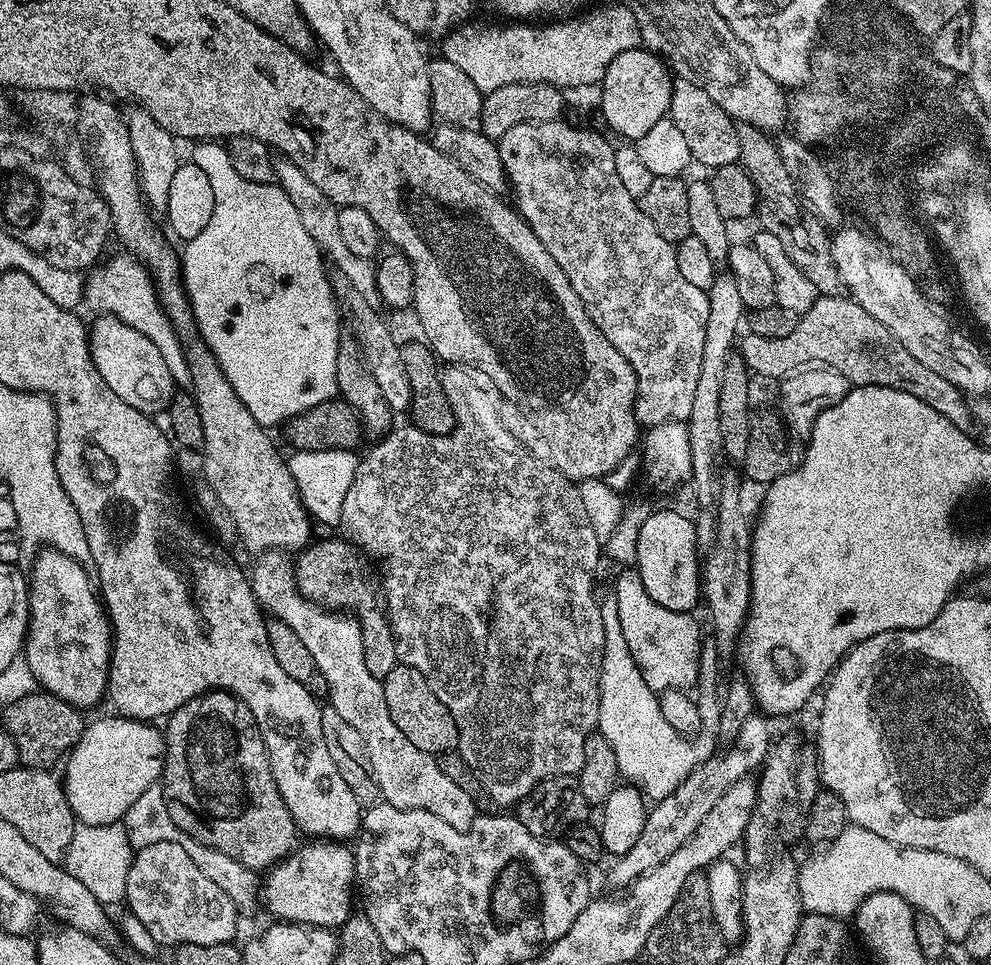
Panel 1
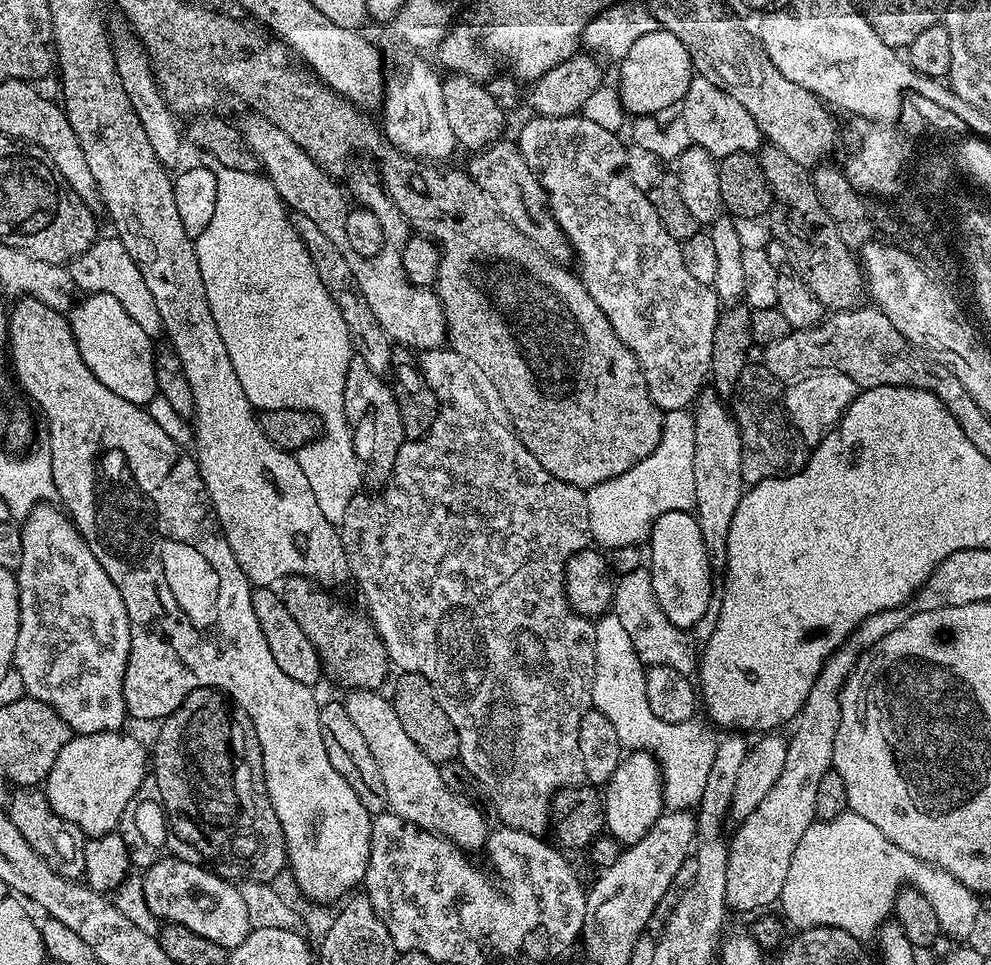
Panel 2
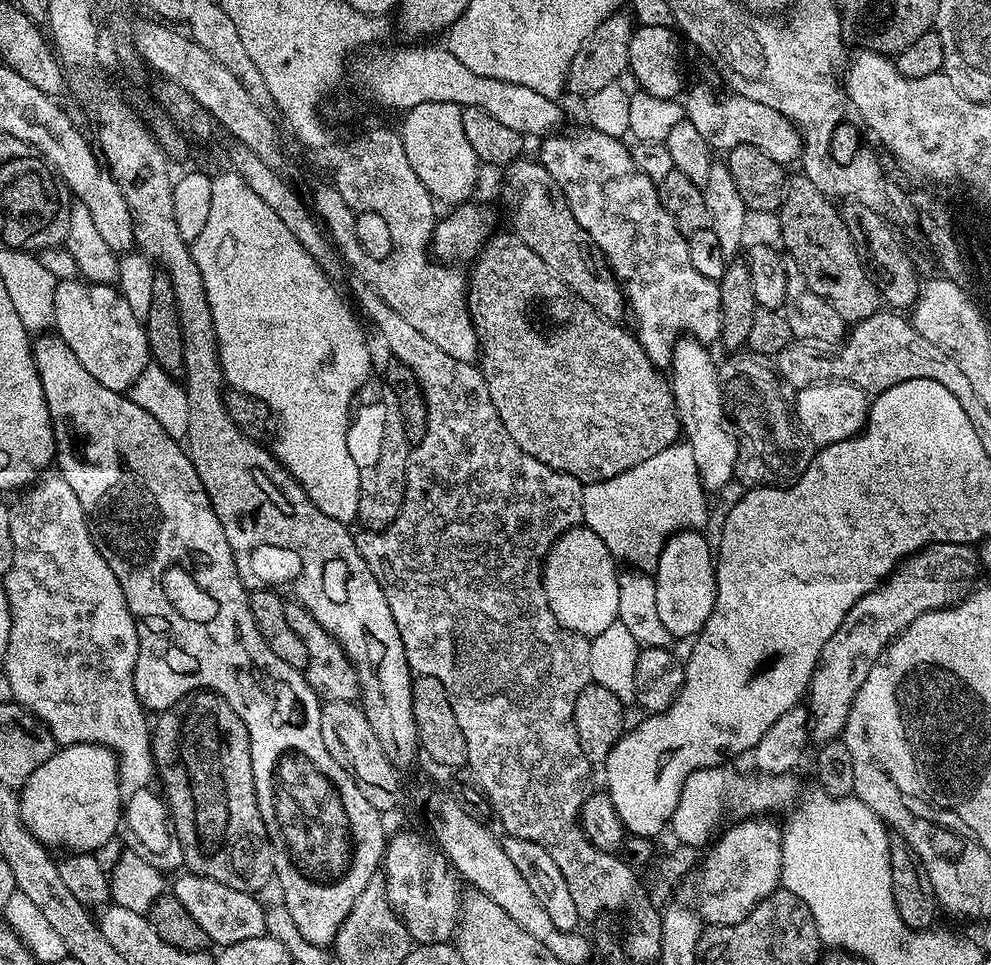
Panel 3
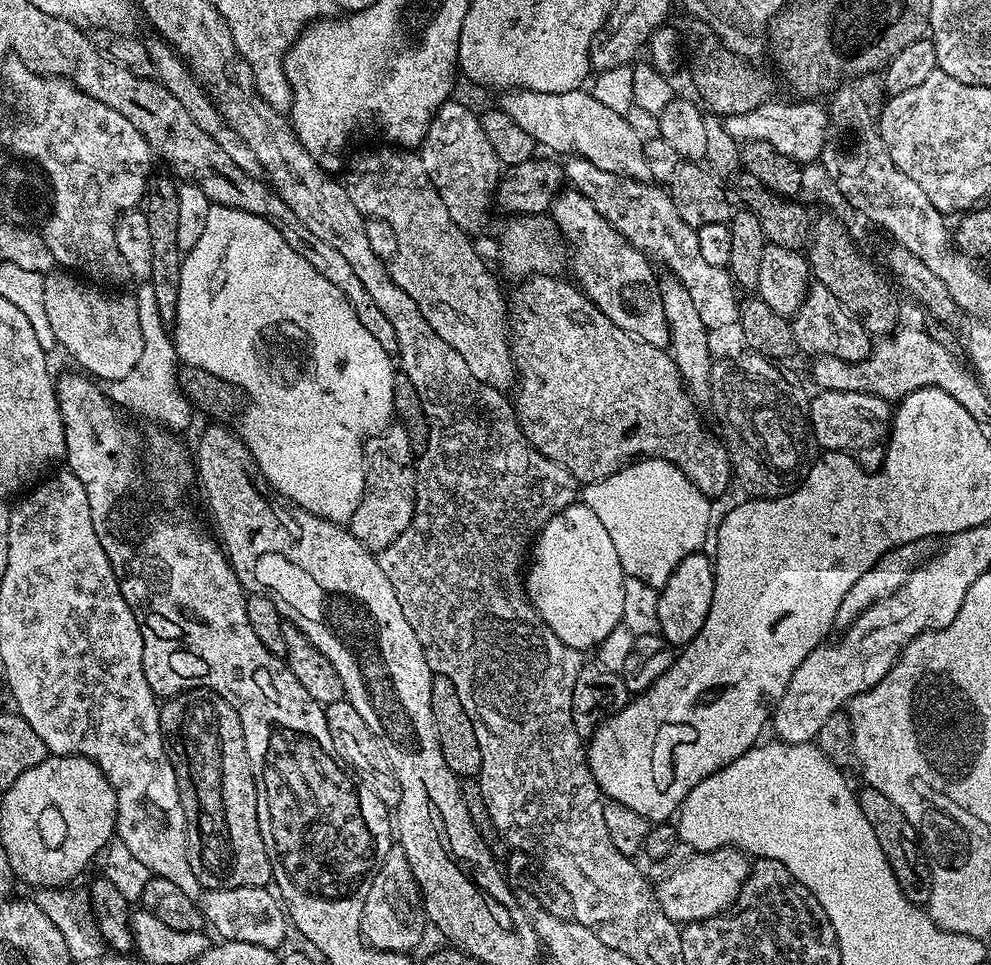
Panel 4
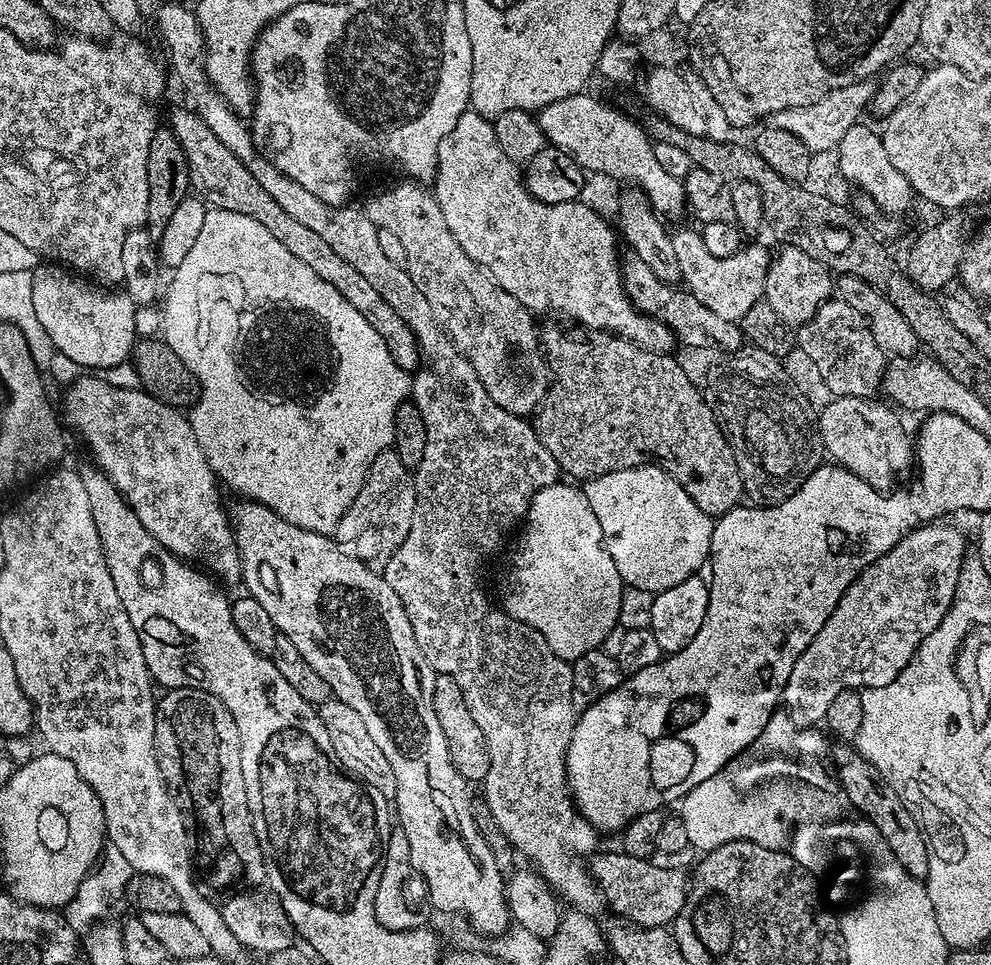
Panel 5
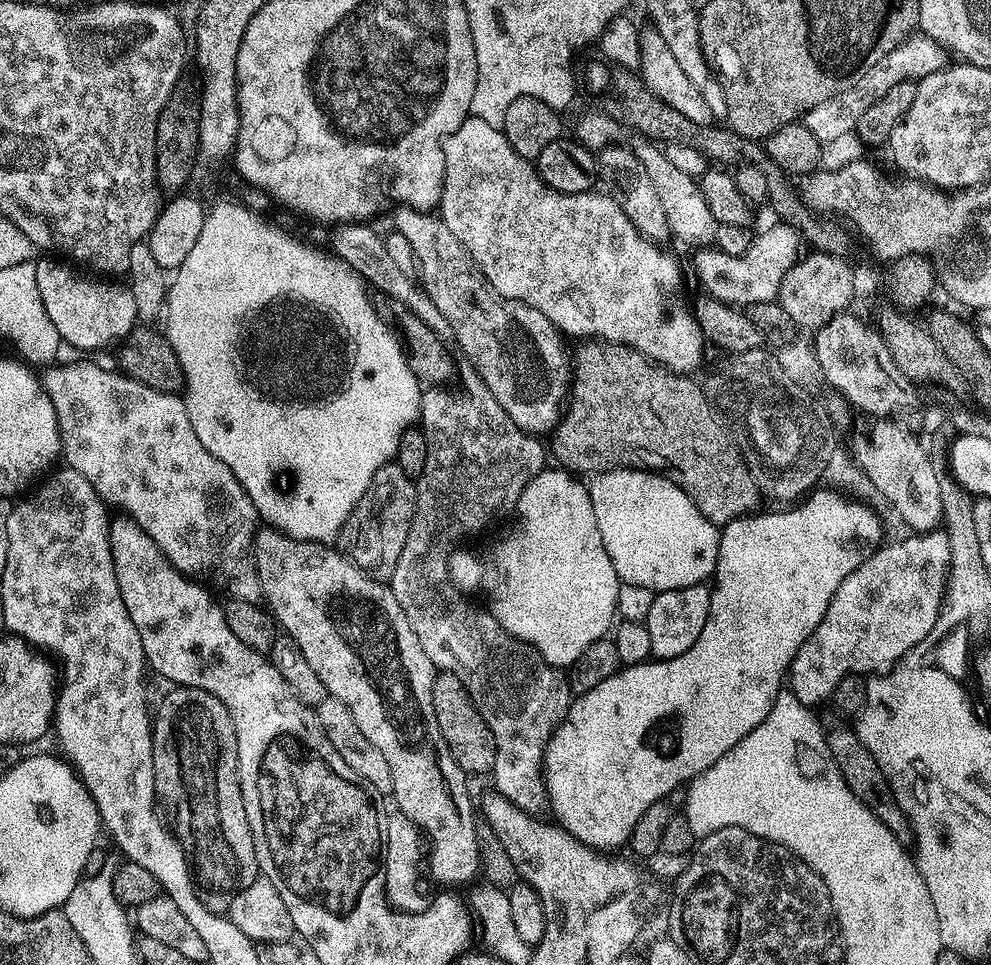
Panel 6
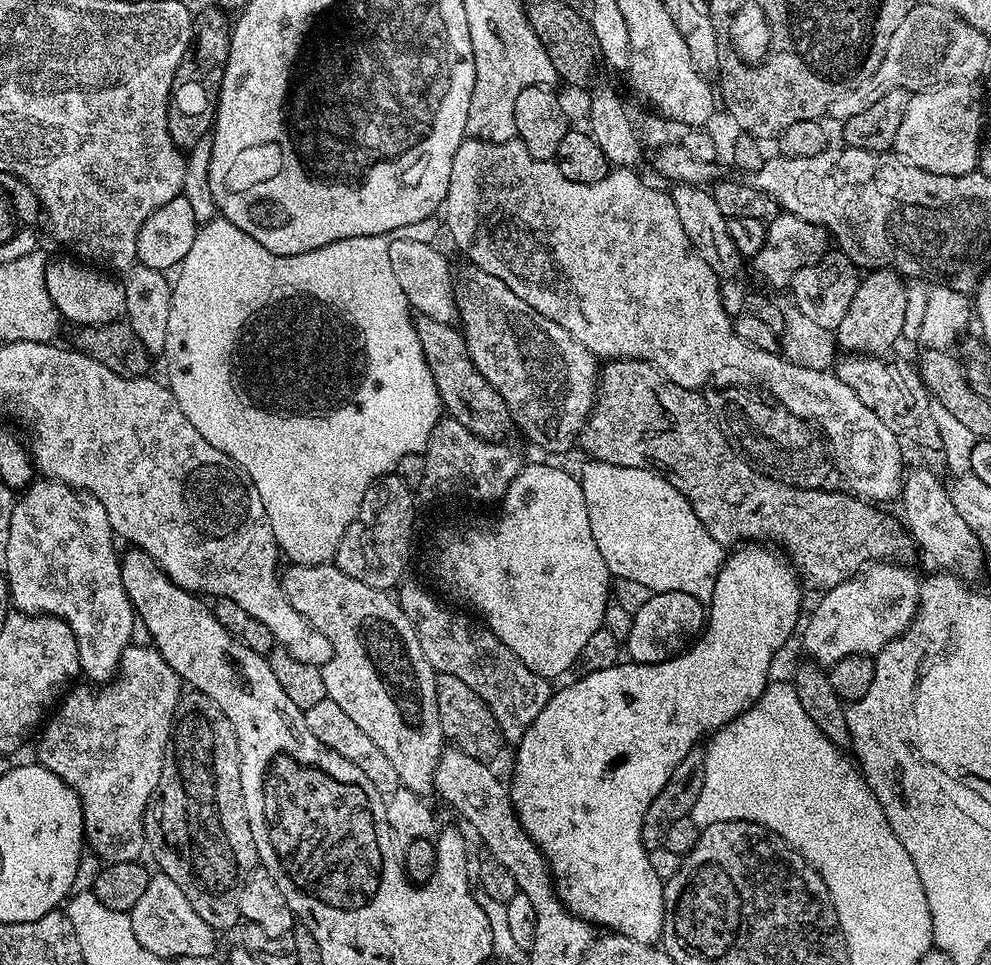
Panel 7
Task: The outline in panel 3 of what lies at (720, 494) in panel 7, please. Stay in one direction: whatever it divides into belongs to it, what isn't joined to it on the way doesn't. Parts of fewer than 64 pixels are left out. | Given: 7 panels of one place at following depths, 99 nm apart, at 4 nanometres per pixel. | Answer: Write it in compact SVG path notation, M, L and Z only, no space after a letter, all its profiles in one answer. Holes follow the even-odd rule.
M497 231L492 239L480 249L479 256L471 265L472 276L467 277L468 285L468 313L472 316L472 325L476 327L476 337L480 339L480 354L478 367L484 373L484 381L490 390L490 402L494 402L494 410L498 410L498 418L502 418L502 426L506 426L506 434L530 454L530 458L538 458L546 466L550 466L559 472L570 474L578 478L580 483L587 486L597 484L603 480L614 478L634 466L638 462L646 462L646 458L654 458L654 454L662 454L670 445L681 439L682 429L680 419L676 413L676 403L672 397L672 390L667 379L664 380L661 373L650 362L646 350L636 340L631 331L623 328L623 323L615 320L607 320L600 315L595 308L578 298L565 284L522 242L519 236L511 231Z

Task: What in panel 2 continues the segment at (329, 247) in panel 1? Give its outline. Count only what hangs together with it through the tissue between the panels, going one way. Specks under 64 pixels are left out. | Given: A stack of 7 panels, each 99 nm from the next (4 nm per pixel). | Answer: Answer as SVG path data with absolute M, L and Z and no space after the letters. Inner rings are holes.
M248 114L244 121L239 121L238 127L246 138L246 146L254 150L263 175L267 176L274 190L278 190L285 205L292 212L310 218L310 222L315 222L318 230L322 230L322 234L326 234L326 238L330 238L330 242L338 246L342 258L346 258L350 270L354 270L354 278L358 278L362 298L366 298L370 310L374 310L374 318L378 318L388 337L397 345L413 350L441 347L448 334L444 308L432 288L419 288L406 278L402 266L402 250L410 235L410 225L395 202L389 198L388 189L383 183L373 173L373 177L368 172L356 172L352 176L352 196L356 199L355 203L359 207L369 208L378 217L378 222L382 222L384 235L384 245L380 253L374 258L362 258L362 254L354 254L350 237L346 234L350 203L344 197L343 190L336 185L339 183L327 172L323 172L314 162L314 158L310 158L310 154L306 154L306 150L302 150L302 146L294 142L294 138L290 138L290 134L278 130L274 122Z

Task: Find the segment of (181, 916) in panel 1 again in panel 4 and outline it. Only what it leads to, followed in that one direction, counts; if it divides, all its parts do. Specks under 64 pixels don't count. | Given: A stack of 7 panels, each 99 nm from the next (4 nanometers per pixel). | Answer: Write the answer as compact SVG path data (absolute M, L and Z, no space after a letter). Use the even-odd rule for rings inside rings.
M213 886L199 897L204 923L217 932L220 940L254 942L254 946L279 949L284 935L290 932L290 921L281 901L268 888L221 888Z

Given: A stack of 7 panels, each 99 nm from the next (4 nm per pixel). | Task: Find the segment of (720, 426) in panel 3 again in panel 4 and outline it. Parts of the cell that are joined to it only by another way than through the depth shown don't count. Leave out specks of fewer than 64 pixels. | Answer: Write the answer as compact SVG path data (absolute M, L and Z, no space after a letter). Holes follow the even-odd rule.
M664 274L659 277L658 287L660 290L660 301L664 307L664 320L670 329L670 351L672 361L678 366L680 376L693 400L697 402L707 401L712 390L712 366L714 357L708 349L708 336L710 330L698 318L698 310L690 299L690 294L677 276Z

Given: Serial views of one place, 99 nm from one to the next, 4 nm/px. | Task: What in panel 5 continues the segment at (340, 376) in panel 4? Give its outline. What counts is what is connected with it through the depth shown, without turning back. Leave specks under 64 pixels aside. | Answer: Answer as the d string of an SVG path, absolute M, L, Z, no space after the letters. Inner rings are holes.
M209 207L206 222L202 222L202 230L193 248L167 281L163 304L162 339L174 354L178 354L178 358L182 358L182 362L186 362L186 366L190 366L194 378L198 378L200 383L200 397L187 413L187 418L192 424L194 438L198 438L198 446L202 446L202 454L206 454L217 477L227 487L229 484L234 491L241 492L241 497L265 504L274 510L274 514L286 518L286 522L302 526L302 530L335 533L342 514L346 514L354 498L358 498L358 490L362 490L374 458L378 458L382 449L393 447L396 411L410 396L409 373L402 371L398 362L390 358L382 334L362 318L360 311L335 286L310 270L306 262L294 258L294 254L290 254L290 250L286 250L286 246L282 246L266 226L262 226L262 222L254 222L254 218L246 218L246 214L234 214L234 210L221 208Z

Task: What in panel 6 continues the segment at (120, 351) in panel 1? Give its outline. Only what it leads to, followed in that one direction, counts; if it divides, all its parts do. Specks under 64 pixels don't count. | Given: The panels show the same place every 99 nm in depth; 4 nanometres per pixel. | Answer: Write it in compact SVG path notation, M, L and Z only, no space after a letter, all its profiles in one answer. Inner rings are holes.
M40 258L35 261L38 294L42 294L42 306L46 306L46 314L50 314L50 322L54 322L54 330L58 330L63 343L72 344L77 350L104 348L107 344L123 341L137 327L138 317L131 288L108 278L79 276L59 259L44 259L48 260Z

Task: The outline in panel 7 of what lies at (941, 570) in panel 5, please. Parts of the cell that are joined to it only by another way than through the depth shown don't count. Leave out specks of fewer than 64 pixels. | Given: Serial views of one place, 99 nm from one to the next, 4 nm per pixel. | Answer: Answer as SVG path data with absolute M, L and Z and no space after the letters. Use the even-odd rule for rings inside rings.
M877 562L869 564L851 576L846 582L827 589L824 596L816 604L812 617L803 625L804 648L809 652L811 659L821 666L837 664L847 656L875 657L894 638L898 638L912 624L916 611L920 605L921 577L915 576L904 562Z

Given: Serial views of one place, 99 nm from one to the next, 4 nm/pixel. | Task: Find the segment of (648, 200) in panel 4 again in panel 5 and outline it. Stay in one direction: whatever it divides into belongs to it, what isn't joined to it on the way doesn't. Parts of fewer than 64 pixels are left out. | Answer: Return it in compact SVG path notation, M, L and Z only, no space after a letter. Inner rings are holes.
M694 227L680 228L671 233L674 242L674 254L678 254L678 266L687 291L702 302L702 306L714 310L714 314L727 320L743 321L746 310L750 306L761 303L764 295L764 283L768 274L770 252L762 245L745 246L734 258L714 258L710 250L706 250L706 242L702 242L699 231Z

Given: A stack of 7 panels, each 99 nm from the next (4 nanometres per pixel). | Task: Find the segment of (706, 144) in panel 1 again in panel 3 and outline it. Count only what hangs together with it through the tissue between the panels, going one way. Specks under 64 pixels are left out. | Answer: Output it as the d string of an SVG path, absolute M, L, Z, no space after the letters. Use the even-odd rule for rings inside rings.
M696 84L692 89L687 89L683 97L684 114L689 122L706 138L708 147L713 150L727 150L734 146L749 144L758 146L774 162L785 166L791 165L790 162L799 161L802 151L802 141L800 130L796 125L790 123L778 110L770 110L770 107L764 106L759 102L751 101L745 94L727 94L728 96L719 96L712 88L707 88L704 84Z

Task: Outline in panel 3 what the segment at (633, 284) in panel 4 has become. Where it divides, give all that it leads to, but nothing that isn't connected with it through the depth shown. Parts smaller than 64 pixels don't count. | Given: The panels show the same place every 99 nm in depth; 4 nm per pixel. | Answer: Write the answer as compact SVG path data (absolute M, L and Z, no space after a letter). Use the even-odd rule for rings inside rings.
M527 158L512 161L503 169L503 172L504 180L508 183L504 188L504 196L508 199L509 210L512 211L513 226L511 225L511 227L514 229L515 235L519 236L522 242L526 242L526 246L530 246L530 250L534 250L534 254L538 254L538 258L542 258L542 262L546 262L546 266L550 266L553 274L573 294L585 300L591 308L595 308L607 320L619 321L620 315L623 312L625 315L626 312L626 301L620 281L613 276L611 268L608 267L599 251L594 250L592 239L574 218L574 214L566 202L566 194L562 194L562 190L554 182L554 178L550 178L548 171L535 159L527 160Z

